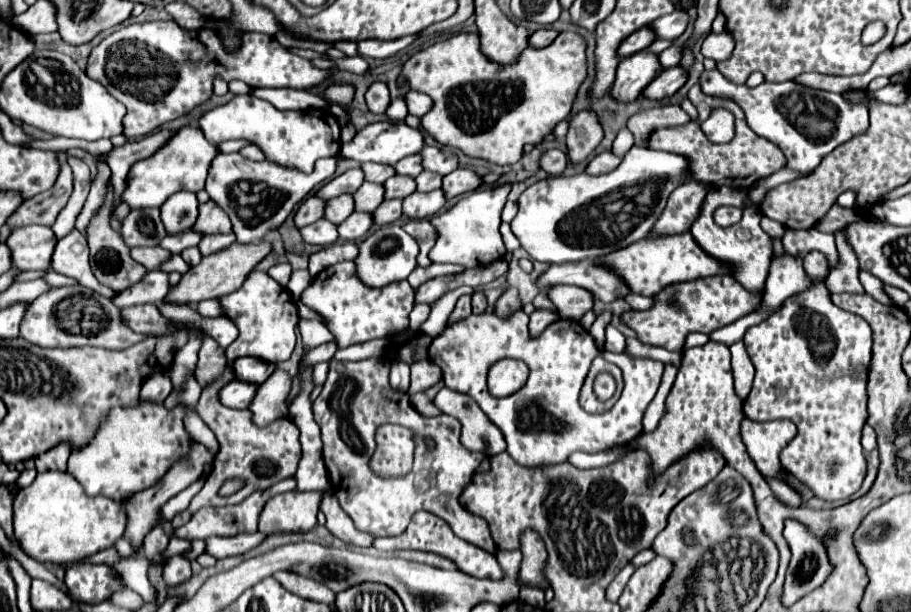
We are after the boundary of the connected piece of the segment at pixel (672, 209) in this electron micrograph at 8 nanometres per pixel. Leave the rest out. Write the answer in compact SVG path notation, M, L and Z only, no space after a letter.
M699 181L683 183L671 197L653 225L651 233L657 235L679 235L689 231L689 227L695 223L695 217L701 215L701 205L709 193L709 185L703 185Z

